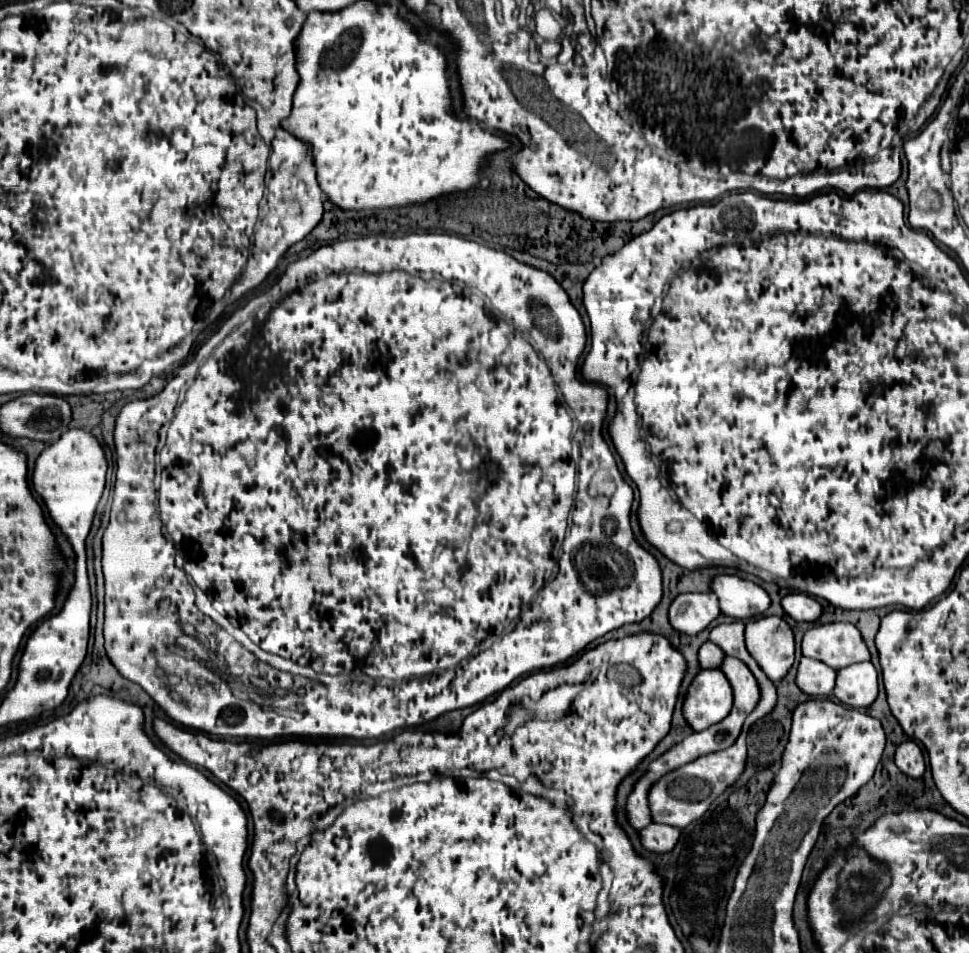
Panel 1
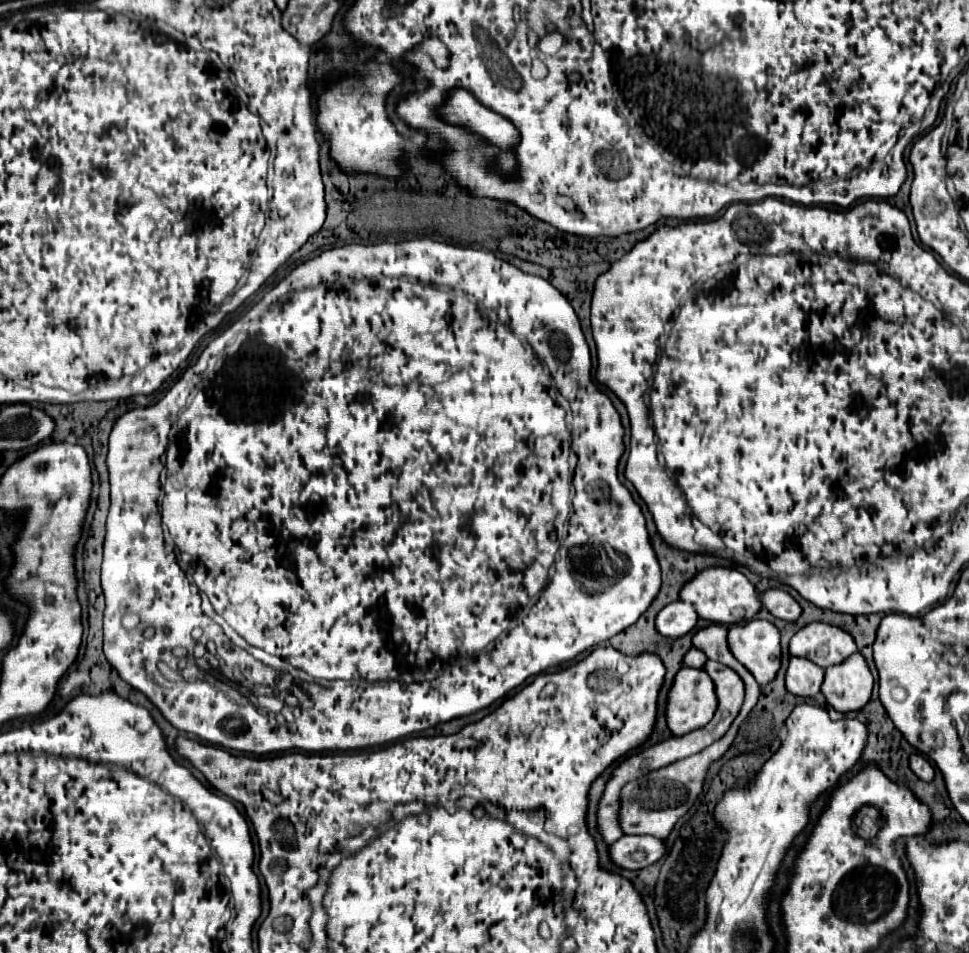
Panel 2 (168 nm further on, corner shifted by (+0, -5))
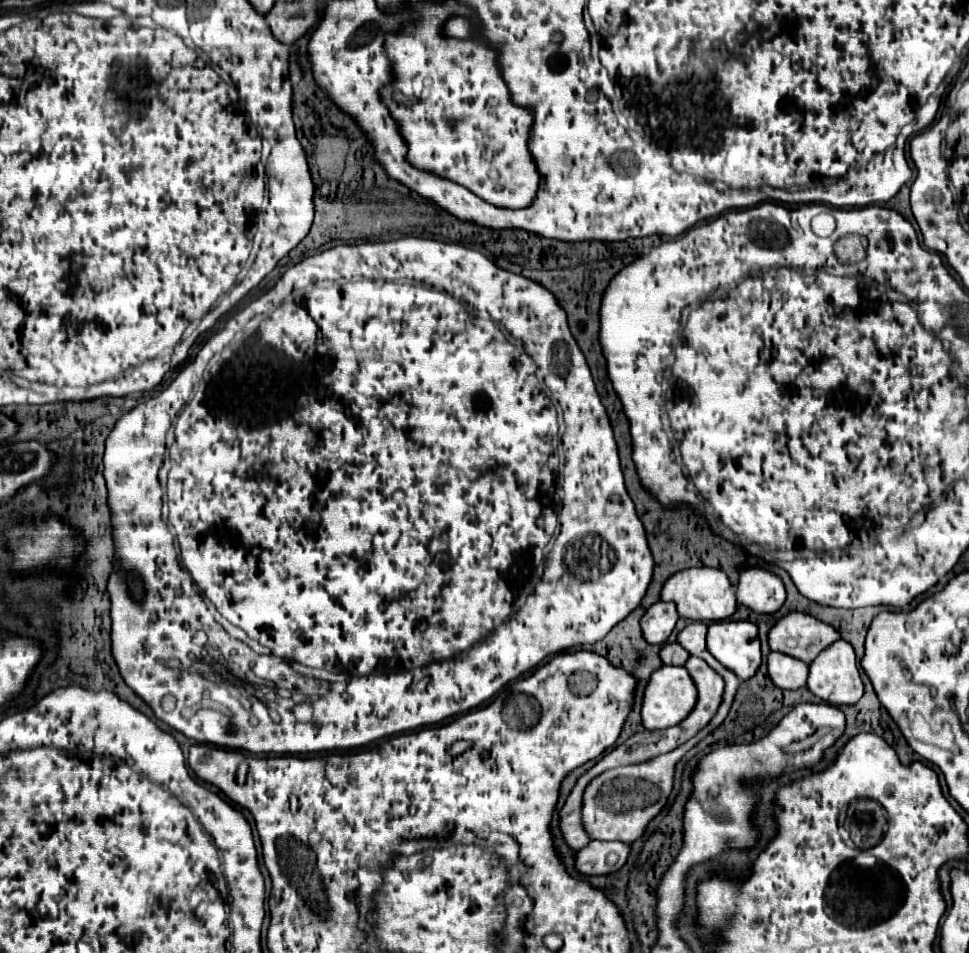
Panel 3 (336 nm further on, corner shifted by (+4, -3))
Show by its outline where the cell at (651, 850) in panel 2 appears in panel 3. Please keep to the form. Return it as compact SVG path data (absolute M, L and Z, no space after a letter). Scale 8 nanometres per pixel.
M590 841L590 845L576 851L574 867L582 875L608 875L626 863L628 853L630 847L626 843Z

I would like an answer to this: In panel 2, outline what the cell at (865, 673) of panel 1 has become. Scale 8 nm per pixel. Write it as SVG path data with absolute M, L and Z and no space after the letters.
M854 653L842 665L826 669L822 693L826 701L840 713L862 709L872 695L874 677L860 653Z

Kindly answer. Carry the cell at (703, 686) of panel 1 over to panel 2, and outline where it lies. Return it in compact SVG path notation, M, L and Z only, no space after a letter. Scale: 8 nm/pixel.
M682 667L668 693L666 721L668 721L670 731L674 735L686 735L690 731L696 731L698 727L704 727L706 723L710 723L716 709L718 709L718 697L716 697L714 681L710 679L710 675L706 675L704 669Z

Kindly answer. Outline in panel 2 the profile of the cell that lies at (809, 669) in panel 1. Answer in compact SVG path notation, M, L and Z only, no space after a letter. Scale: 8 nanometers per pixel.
M800 657L790 659L786 671L786 689L790 693L800 697L816 697L822 689L822 679L824 679L822 667Z

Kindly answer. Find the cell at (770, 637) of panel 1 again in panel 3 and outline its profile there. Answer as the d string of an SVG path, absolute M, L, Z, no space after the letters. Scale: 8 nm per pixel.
M718 621L718 623L708 625L706 647L722 665L726 665L730 671L734 671L738 679L750 679L762 663L758 627L750 621Z

